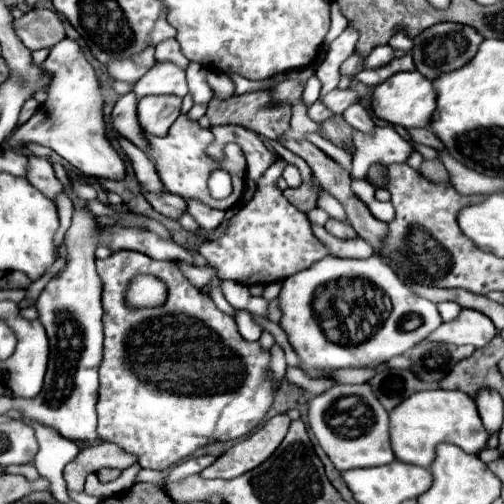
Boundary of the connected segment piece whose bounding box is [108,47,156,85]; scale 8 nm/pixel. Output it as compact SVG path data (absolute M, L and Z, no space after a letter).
M146 47L140 55L132 59L122 59L122 61L112 61L108 65L108 73L116 81L126 81L126 83L136 83L140 77L144 77L152 67L154 67L154 47Z

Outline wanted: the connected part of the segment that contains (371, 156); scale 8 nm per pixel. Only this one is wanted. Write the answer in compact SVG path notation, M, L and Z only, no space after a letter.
M376 127L374 135L364 135L360 131L354 133L354 159L352 159L352 175L356 179L364 179L368 167L372 163L392 165L406 163L414 149L410 141L398 135L392 127Z

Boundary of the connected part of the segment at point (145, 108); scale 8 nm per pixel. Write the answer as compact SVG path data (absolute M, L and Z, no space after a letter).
M148 95L138 101L138 119L146 133L162 137L180 115L180 97Z

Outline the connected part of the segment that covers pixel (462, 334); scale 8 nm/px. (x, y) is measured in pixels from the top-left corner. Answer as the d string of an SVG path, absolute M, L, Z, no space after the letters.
M462 309L458 319L450 323L442 323L428 337L428 341L442 341L452 345L474 345L476 349L480 349L482 345L488 345L496 333L498 331L494 329L494 323L484 313Z

